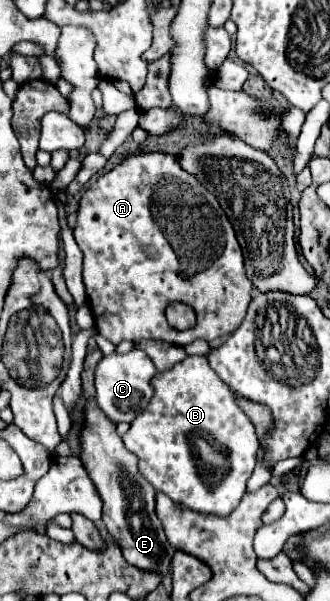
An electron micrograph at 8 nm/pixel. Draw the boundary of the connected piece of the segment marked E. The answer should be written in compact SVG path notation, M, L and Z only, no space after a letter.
M95 399L85 405L85 429L81 431L81 461L103 499L103 523L115 543L121 547L123 557L141 567L141 571L169 573L175 549L167 543L163 525L155 513L155 489L139 475L137 459L131 455L121 437L115 433L115 423L111 423L103 411L97 407Z

